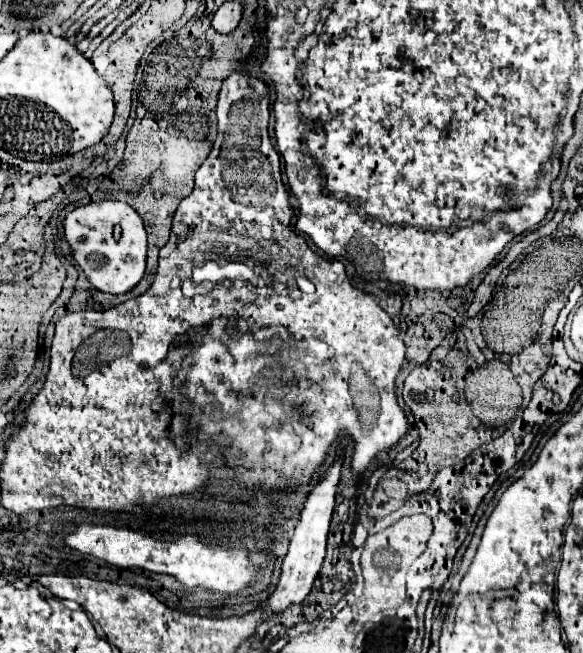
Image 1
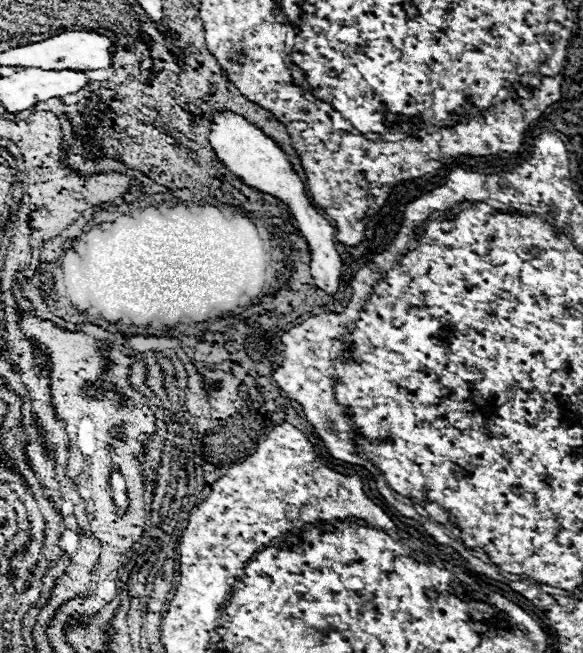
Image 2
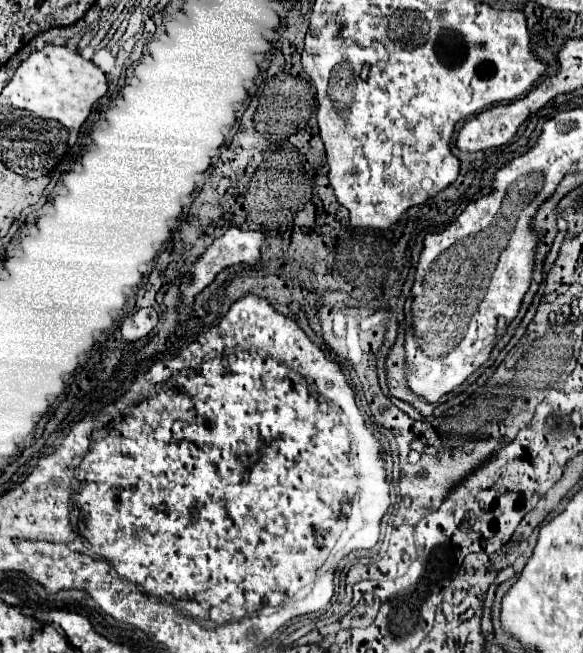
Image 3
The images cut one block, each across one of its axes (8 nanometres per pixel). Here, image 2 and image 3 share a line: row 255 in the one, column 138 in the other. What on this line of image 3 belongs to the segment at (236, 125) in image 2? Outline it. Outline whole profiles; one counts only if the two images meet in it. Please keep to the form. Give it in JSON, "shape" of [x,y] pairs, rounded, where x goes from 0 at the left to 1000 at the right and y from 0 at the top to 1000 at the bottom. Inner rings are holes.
{"shape":[[[240,472],[233,481],[226,481],[209,493],[209,515],[223,524],[237,521],[250,515],[268,499],[268,493],[271,493],[271,481],[264,472]]]}

